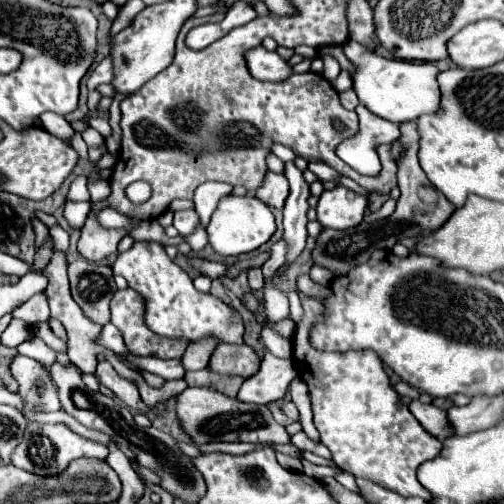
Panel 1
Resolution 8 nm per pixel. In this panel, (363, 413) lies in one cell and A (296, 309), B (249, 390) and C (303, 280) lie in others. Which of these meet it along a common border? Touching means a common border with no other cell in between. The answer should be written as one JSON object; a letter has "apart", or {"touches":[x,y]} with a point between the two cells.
{"A":{"touches":[302,311]},"B":{"touches":[295,366]},"C":{"touches":[312,296]}}

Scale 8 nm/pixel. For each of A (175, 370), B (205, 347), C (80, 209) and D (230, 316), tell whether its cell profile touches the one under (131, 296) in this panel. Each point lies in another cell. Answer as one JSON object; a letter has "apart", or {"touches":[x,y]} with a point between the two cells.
{"A":{"touches":[153,355]},"B":{"touches":[184,350]},"C":"apart","D":{"touches":[146,324]}}

